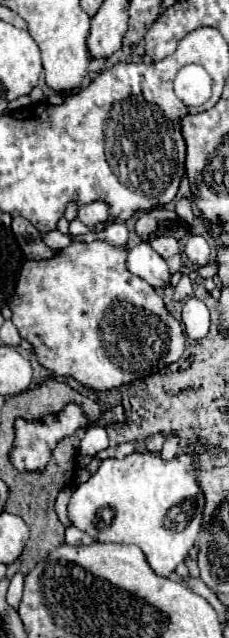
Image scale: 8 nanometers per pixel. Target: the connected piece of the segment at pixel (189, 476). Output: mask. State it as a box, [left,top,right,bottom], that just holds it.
[67,451,205,577]

